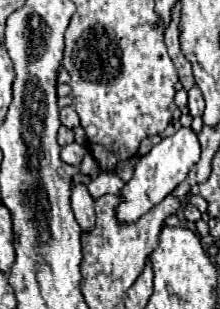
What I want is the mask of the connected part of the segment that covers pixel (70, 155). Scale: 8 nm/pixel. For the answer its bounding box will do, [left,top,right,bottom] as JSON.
[61,142,85,166]

